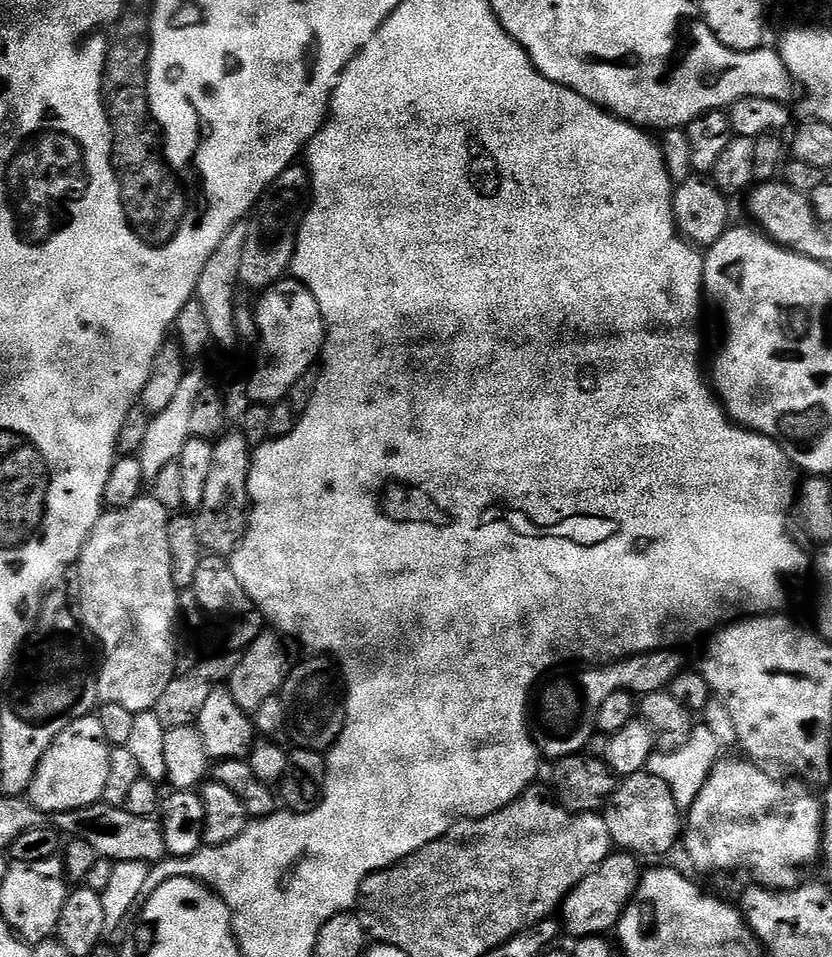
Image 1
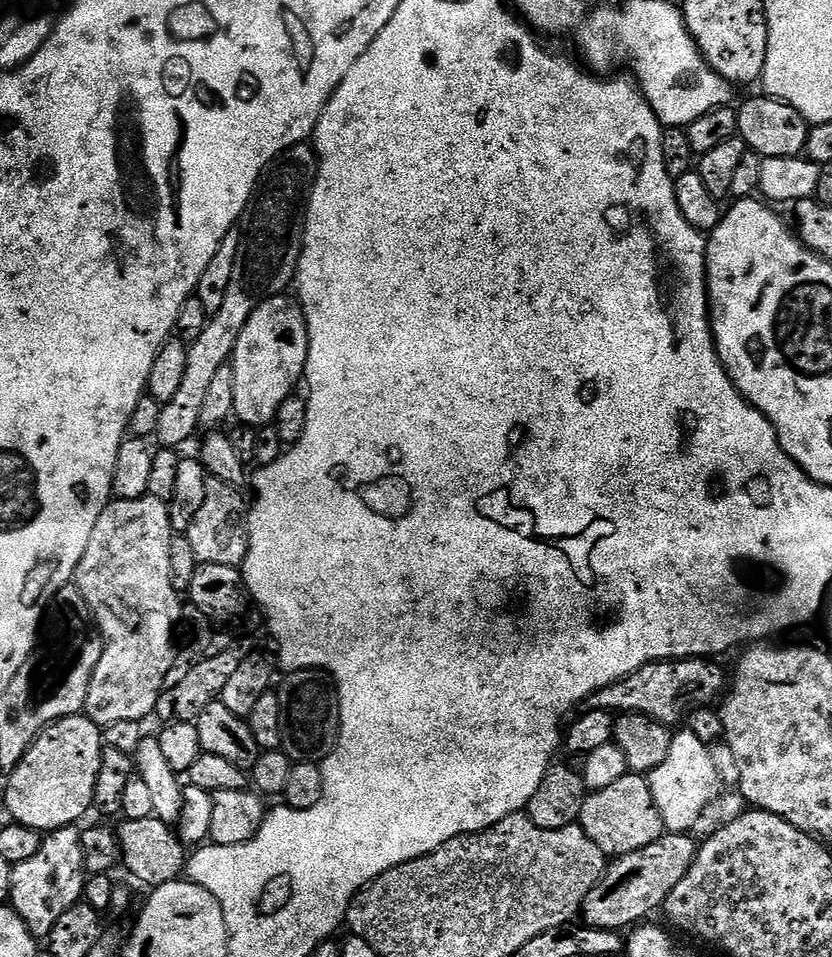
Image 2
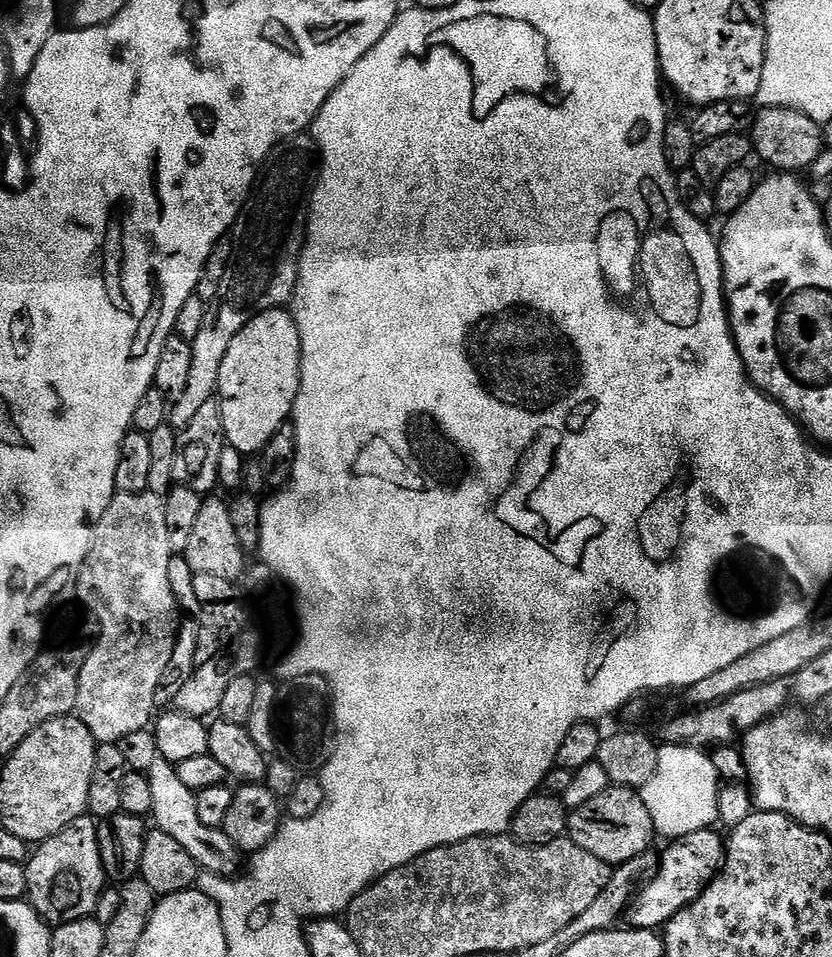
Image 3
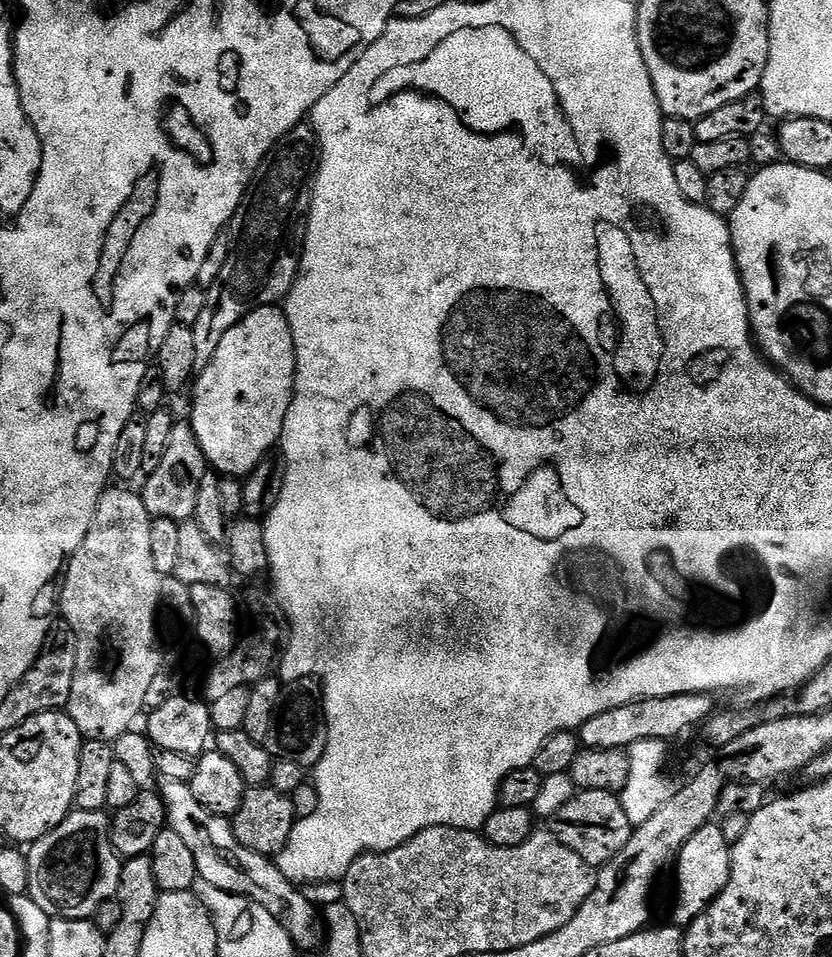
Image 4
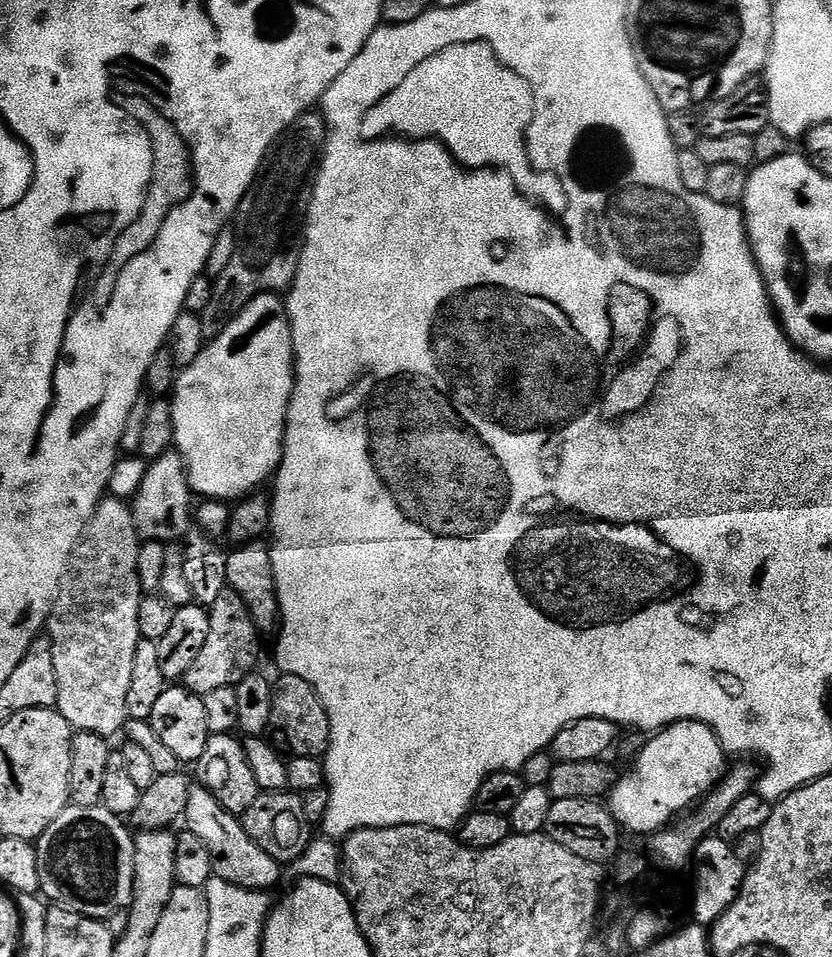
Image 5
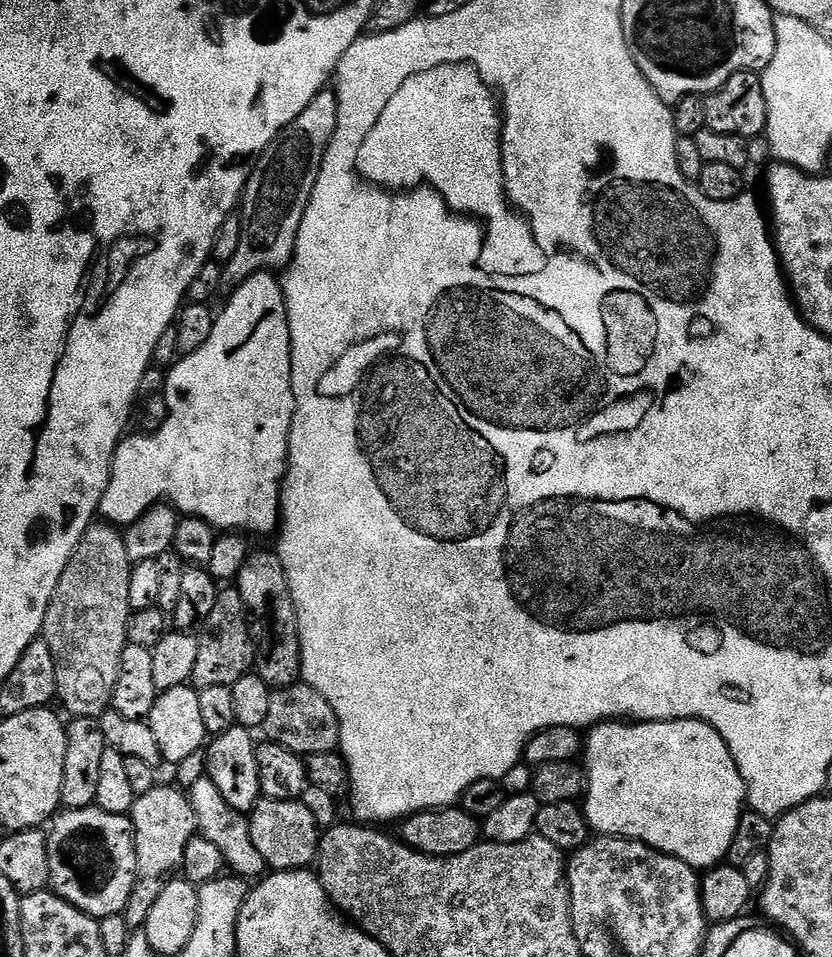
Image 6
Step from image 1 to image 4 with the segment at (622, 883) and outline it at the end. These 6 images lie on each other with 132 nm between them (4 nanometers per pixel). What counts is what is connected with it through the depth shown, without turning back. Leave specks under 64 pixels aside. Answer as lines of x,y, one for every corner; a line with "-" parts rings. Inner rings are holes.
709,822
682,846
680,855
676,858
676,916
681,925
691,924
698,914
702,914
718,898
720,891
730,878
732,865
732,845
726,842
726,834
722,834
719,823

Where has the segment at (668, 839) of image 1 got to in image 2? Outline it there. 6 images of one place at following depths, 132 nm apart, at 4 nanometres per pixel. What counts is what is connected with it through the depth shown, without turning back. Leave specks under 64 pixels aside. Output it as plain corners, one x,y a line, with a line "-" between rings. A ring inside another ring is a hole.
640,774
618,778
618,782
606,786
606,790
588,792
578,823
606,858
634,854
634,850
658,842
666,832
662,814
658,814
658,806
654,806
654,794
650,794
647,779

